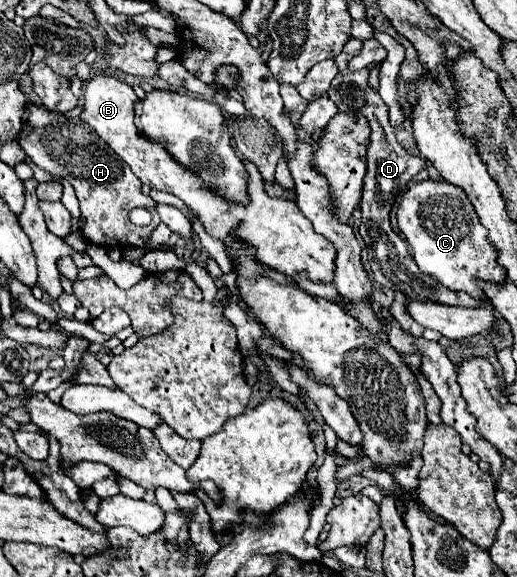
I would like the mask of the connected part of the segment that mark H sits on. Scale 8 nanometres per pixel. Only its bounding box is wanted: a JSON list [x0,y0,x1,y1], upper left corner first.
[19,102,161,248]

